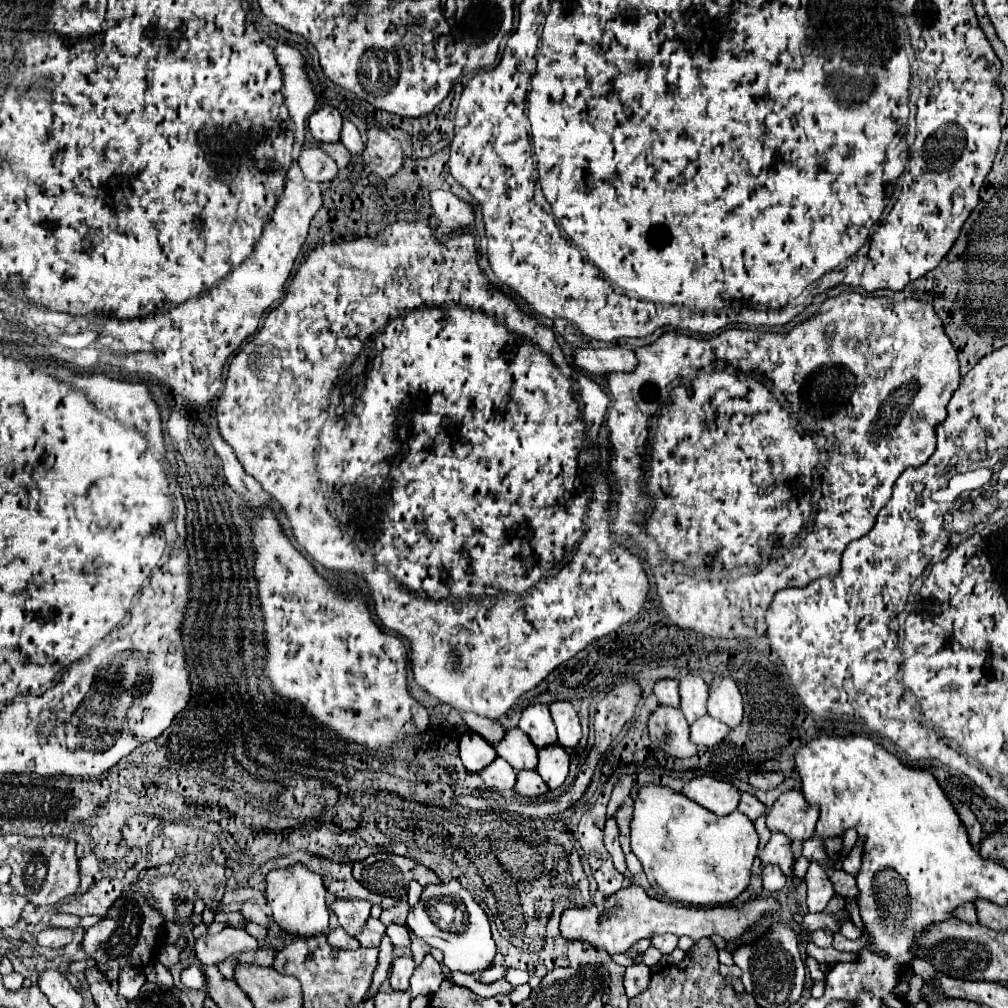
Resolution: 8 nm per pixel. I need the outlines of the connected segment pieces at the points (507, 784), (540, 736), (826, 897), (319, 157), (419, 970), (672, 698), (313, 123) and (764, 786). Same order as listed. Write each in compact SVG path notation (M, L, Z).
M496 758L492 764L488 764L488 768L480 770L480 776L484 784L492 790L512 790L516 782L514 768L502 758Z
M530 704L522 710L518 728L524 730L536 748L544 748L556 742L556 726L544 704Z
M810 862L810 868L806 872L806 884L808 884L808 912L824 912L826 904L834 896L832 882L820 862Z
M318 146L316 148L302 148L298 164L300 164L304 176L312 182L318 182L318 184L330 182L338 174L336 162Z
M426 954L424 960L416 966L412 978L410 978L410 994L412 998L416 996L430 996L434 994L440 984L444 980L444 972L442 972L442 966L434 960L432 954Z
M670 678L658 680L654 684L654 694L658 696L660 704L674 706L674 708L680 704L680 694L678 694L678 682L676 680L670 680Z
M322 106L308 118L308 128L318 142L336 142L342 130L342 116L334 106Z
M756 772L748 778L750 786L754 786L758 790L774 790L782 780L784 780L784 776L780 772Z

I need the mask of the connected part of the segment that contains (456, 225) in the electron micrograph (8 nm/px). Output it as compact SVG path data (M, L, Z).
M434 190L430 196L430 202L432 202L434 216L438 220L438 228L436 228L438 238L448 236L454 230L460 230L474 222L472 206L468 202L460 200L458 196L454 196L452 192Z

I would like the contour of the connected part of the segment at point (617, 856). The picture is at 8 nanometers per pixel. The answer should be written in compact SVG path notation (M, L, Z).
M608 818L608 820L606 820L604 846L606 846L606 850L608 850L610 856L612 856L614 868L616 868L618 872L626 872L626 862L624 862L624 854L622 854L620 842L618 842L618 826L616 826L614 818Z

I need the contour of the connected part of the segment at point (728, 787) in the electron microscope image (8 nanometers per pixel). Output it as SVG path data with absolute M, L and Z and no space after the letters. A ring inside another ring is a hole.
M700 776L690 780L684 786L682 794L702 804L716 816L728 816L738 808L738 802L740 802L740 790L736 786L732 786L730 782L714 780L710 776Z

